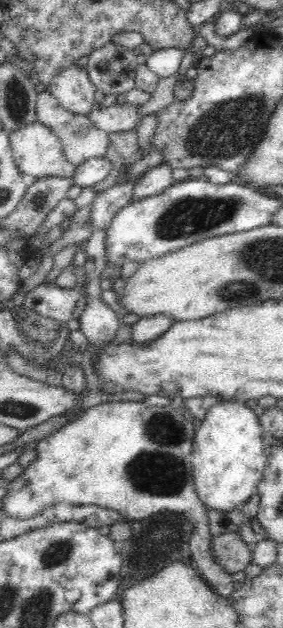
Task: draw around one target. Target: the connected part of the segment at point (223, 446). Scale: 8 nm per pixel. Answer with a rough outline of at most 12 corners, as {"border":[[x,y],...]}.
{"border":[[220,399],[192,439],[193,481],[229,512],[267,465],[259,416]]}

